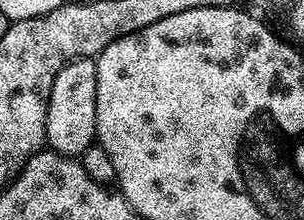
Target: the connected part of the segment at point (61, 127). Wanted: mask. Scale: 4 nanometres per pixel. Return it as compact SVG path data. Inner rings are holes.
M77 59L66 63L50 90L46 106L46 143L49 150L80 157L96 143L96 62Z

